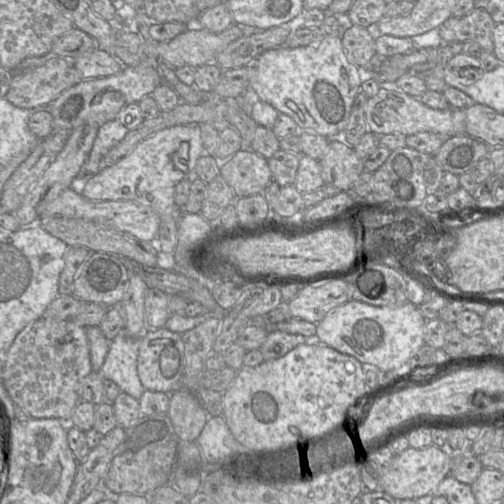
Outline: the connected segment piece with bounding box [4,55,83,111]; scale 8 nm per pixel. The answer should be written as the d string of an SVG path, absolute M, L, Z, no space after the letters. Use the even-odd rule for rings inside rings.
M51 55L41 66L14 71L4 97L16 107L38 111L81 80L71 60Z

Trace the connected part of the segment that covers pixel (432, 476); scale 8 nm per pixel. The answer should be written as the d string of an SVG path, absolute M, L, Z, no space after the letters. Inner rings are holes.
M433 444L426 448L409 447L395 455L390 465L384 469L380 488L395 500L417 499L435 490L450 475L451 468L452 453L446 447L439 448Z

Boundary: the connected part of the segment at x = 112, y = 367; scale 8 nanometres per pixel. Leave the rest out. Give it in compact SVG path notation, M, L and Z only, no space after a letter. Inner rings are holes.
M118 334L110 343L105 361L98 371L116 383L122 392L139 400L145 391L137 372L140 337Z

